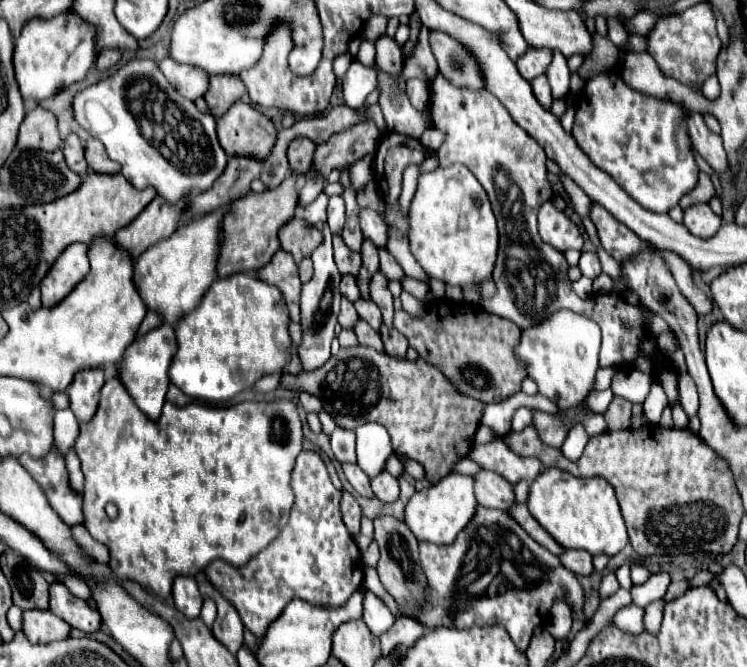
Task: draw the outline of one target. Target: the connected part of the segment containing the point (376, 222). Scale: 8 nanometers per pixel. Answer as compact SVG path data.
M361 209L359 211L359 221L361 221L361 231L365 237L373 239L377 247L385 247L385 225L381 223L381 217L373 209Z

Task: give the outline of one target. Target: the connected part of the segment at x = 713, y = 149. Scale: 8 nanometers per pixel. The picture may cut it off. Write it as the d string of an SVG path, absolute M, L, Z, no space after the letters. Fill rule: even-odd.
M691 113L687 125L689 125L689 135L693 139L693 149L711 165L715 173L729 173L729 161L723 149L723 139L707 129L703 115Z

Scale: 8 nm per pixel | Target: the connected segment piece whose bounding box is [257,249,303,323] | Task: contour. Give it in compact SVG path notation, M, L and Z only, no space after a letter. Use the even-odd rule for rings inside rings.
M279 249L273 259L265 265L265 269L257 271L259 279L265 279L267 283L275 285L281 289L287 305L289 305L289 315L293 323L301 321L301 307L299 307L299 297L301 297L301 279L299 279L299 269L297 263L293 261L293 255L287 251Z

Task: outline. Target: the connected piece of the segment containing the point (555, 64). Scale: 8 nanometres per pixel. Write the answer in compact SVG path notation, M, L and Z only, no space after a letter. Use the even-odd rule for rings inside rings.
M561 51L553 53L553 61L547 69L547 77L549 77L549 85L553 91L553 97L565 97L569 91L569 67L567 67L567 57L561 55Z

